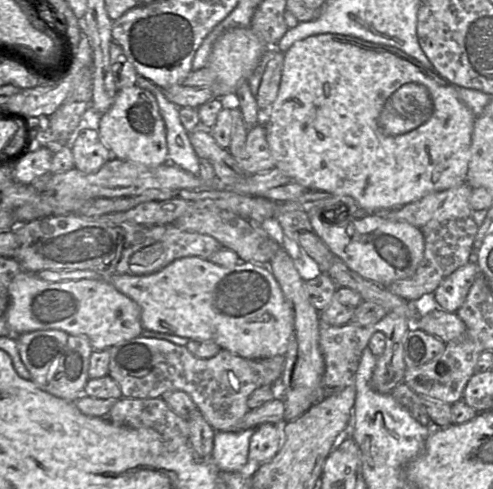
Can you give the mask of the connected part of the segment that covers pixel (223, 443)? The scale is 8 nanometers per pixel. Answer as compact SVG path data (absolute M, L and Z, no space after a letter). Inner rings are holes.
M255 428L216 431L210 460L223 472L240 472L248 463L250 438Z

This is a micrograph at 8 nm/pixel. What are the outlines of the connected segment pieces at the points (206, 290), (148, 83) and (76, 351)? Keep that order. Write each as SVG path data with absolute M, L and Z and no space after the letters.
M189 256L142 276L47 269L37 274L48 282L106 280L140 306L143 330L213 341L222 350L248 360L285 356L293 330L290 307L268 265L241 261L235 266L222 267L209 259Z
M138 75L135 85L151 92L156 98L160 114L165 123L170 161L182 170L198 175L200 158L190 142L189 133L180 121L179 107L169 101L162 89L151 80Z
M36 330L16 336L21 360L31 374L31 381L41 390L58 398L75 402L84 393L94 349L82 336L68 334L62 330Z

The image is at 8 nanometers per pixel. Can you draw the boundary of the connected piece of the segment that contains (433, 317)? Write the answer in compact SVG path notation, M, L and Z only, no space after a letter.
M441 309L433 310L424 316L419 317L417 325L413 327L418 327L420 330L436 336L444 343L460 338L466 330L464 322L457 316L456 313L449 313Z

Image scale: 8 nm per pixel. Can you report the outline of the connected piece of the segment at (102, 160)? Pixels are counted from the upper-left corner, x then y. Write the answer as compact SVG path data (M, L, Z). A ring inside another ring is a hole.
M91 128L79 129L70 144L74 168L84 173L97 172L113 158L110 150L100 140L98 131Z

